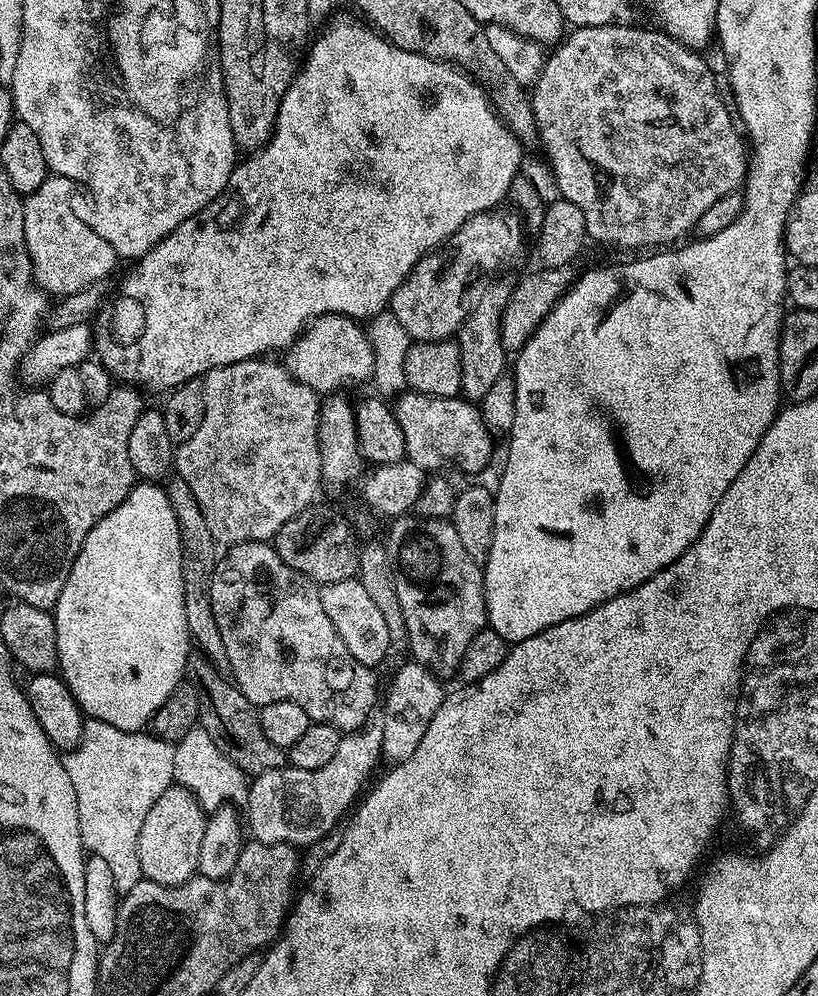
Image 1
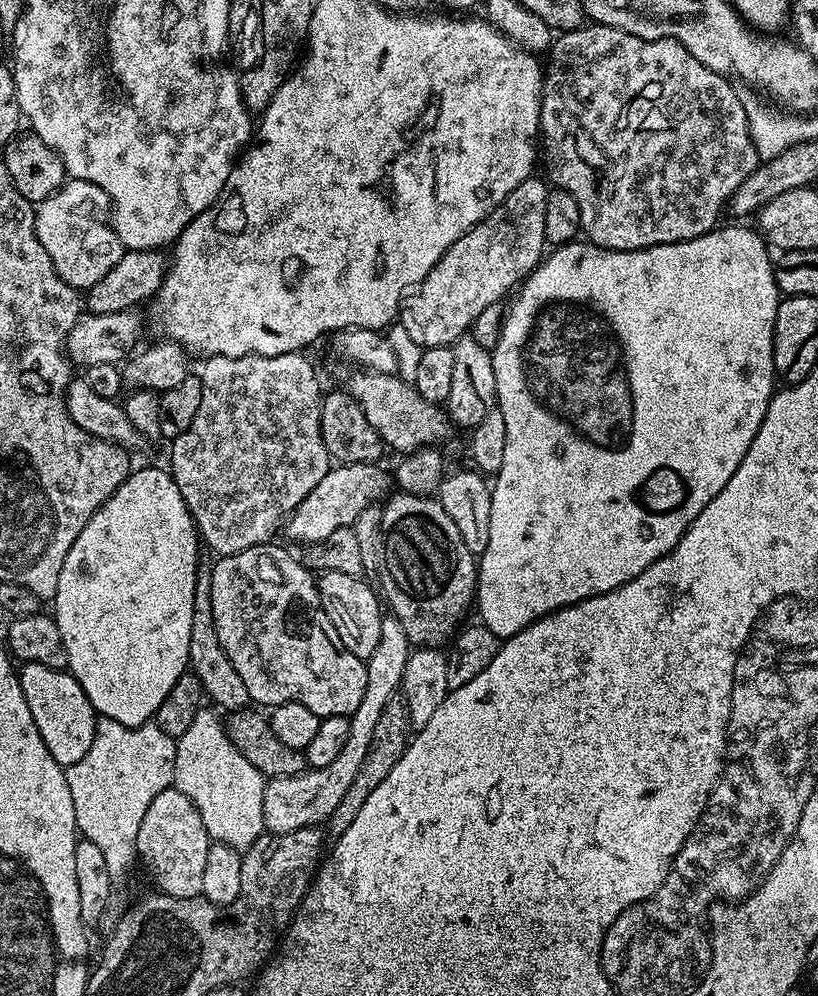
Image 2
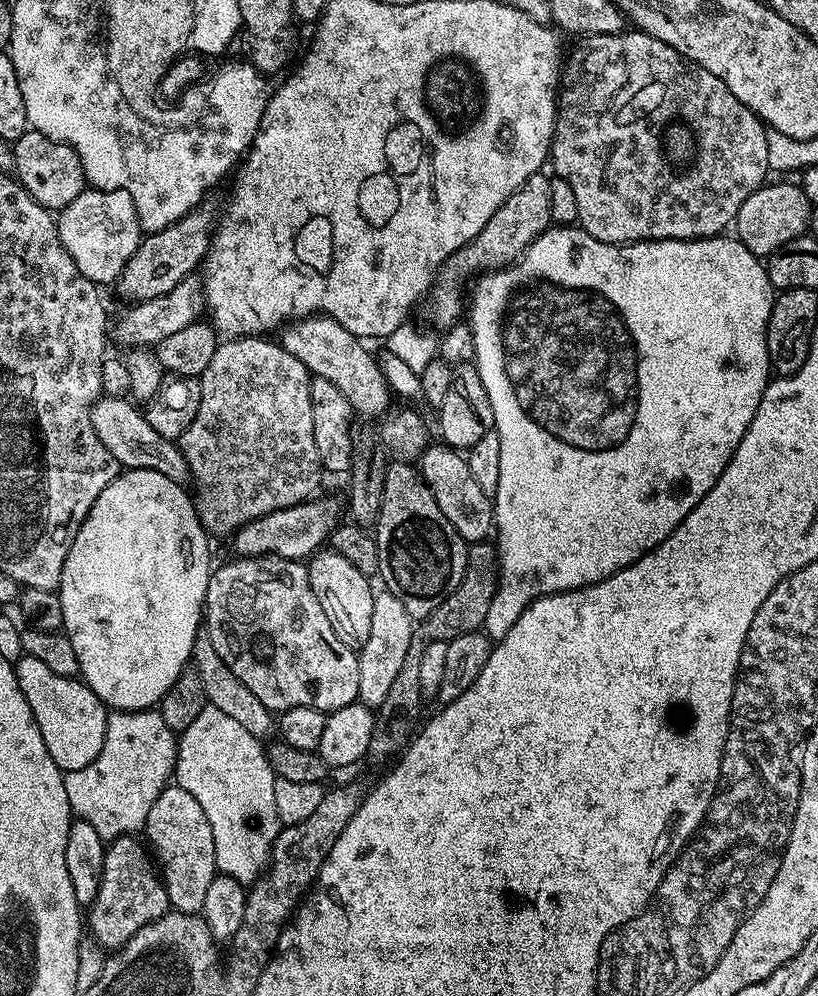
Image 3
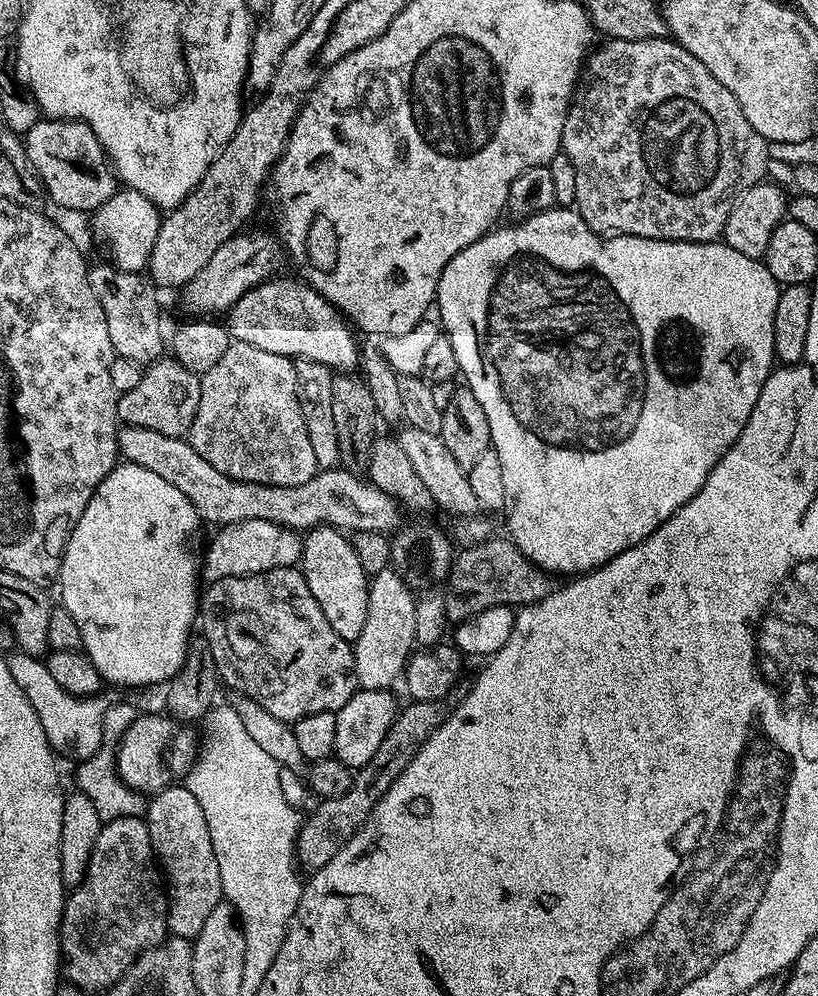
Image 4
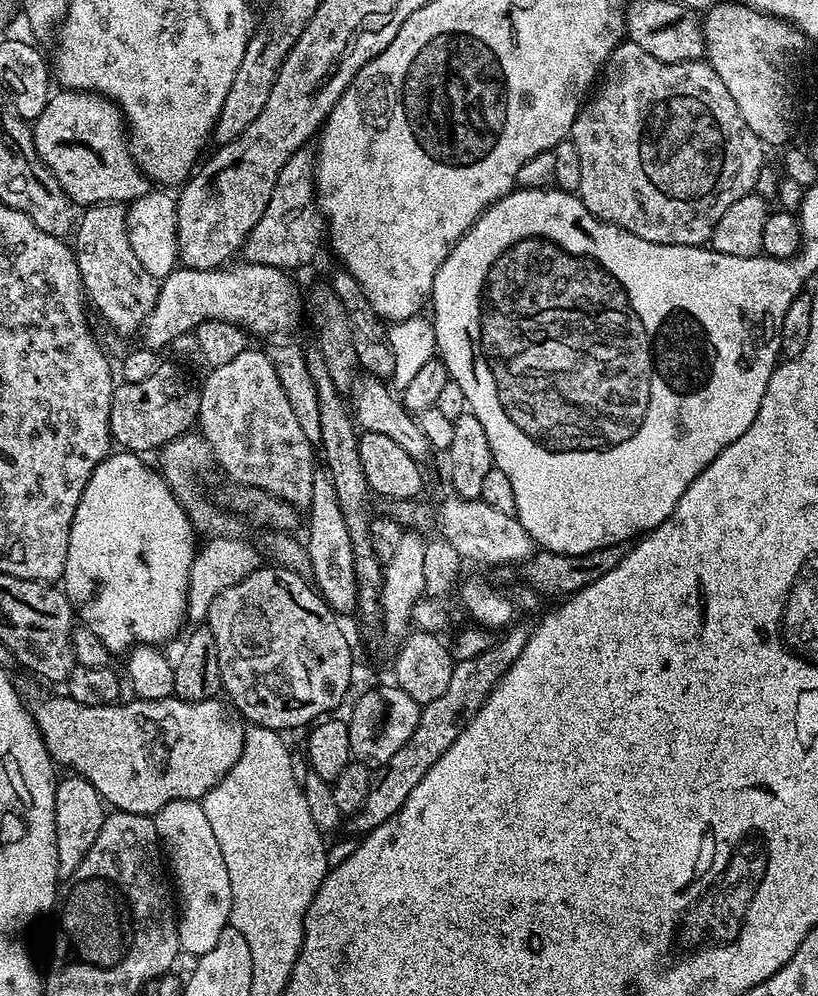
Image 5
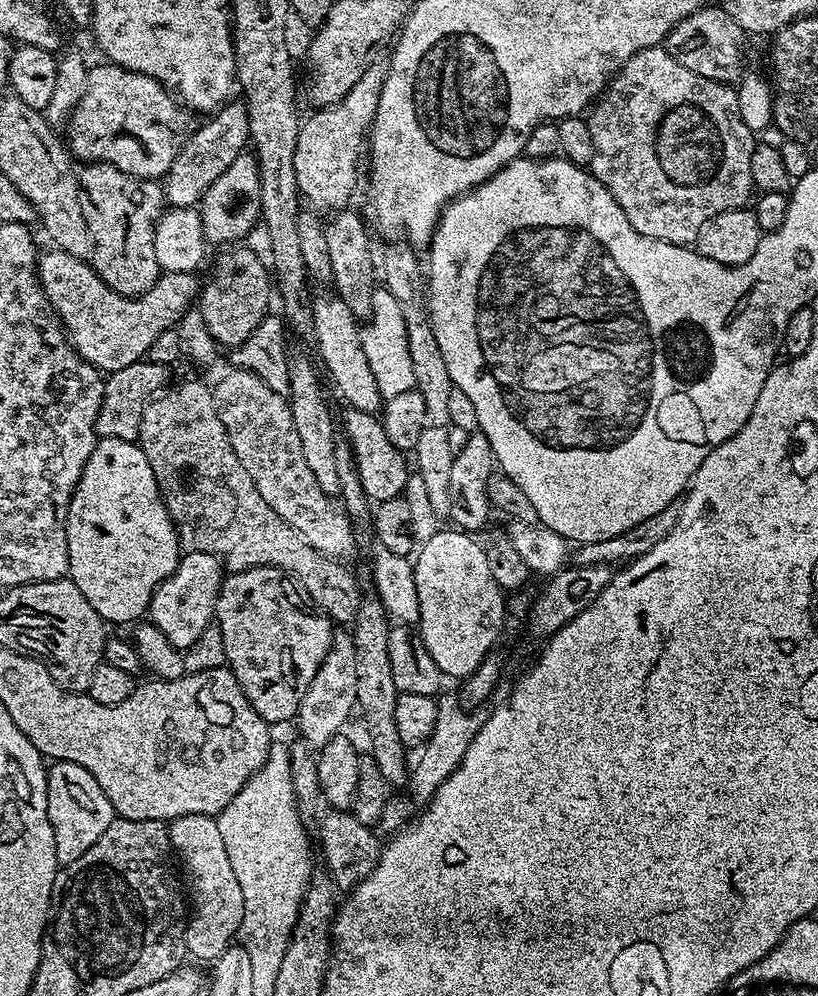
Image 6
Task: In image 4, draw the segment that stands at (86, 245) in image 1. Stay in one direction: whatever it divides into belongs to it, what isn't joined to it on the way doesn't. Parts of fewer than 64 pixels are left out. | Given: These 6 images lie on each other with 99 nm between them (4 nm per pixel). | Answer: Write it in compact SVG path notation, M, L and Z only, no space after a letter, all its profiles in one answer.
M125 187L117 190L91 217L97 238L108 243L111 263L124 272L138 273L147 269L148 256L154 250L154 238L158 238L161 219L161 209L156 208L146 194L138 194L138 190Z

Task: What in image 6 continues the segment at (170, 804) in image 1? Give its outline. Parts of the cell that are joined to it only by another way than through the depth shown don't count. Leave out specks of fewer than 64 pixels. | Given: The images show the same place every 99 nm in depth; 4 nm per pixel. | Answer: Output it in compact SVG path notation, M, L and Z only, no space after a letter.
M206 814L180 816L168 824L168 837L182 869L186 900L190 905L190 915L184 927L185 951L191 959L194 957L208 964L220 957L239 933L244 913L242 886L238 886L238 878L230 867L222 834L213 817Z

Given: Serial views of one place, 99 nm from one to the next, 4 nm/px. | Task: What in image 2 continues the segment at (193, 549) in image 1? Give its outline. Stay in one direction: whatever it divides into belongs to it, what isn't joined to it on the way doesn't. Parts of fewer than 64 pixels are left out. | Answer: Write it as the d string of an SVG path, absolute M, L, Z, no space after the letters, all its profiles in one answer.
M201 566L196 569L196 589L194 590L194 618L190 618L190 650L188 651L188 663L190 670L200 680L200 685L204 687L205 697L217 709L225 710L229 713L239 712L249 707L248 691L246 682L234 670L234 662L226 658L226 650L222 650L222 642L218 642L218 630L214 626L214 606L212 605L212 574L207 567Z

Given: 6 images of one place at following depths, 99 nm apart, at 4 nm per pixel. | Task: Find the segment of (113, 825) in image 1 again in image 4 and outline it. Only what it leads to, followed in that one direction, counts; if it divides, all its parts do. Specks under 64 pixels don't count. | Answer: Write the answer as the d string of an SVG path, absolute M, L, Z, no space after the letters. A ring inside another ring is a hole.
M109 703L106 710L106 722L104 723L104 742L105 744L97 752L83 761L76 772L75 787L90 798L94 804L94 810L98 810L101 821L107 822L114 818L126 818L127 816L143 817L146 812L146 800L139 792L135 792L116 772L116 752L113 746L119 745L124 739L126 730L134 723L138 715L138 709L132 704ZM112 744L112 748L111 748Z

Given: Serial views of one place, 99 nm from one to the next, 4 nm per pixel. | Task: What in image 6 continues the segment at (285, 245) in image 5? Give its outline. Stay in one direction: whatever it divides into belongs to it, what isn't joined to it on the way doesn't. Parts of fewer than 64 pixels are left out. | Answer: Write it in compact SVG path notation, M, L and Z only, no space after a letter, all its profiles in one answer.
M373 66L362 74L362 78L346 94L346 98L339 100L337 104L316 110L316 113L300 125L300 133L297 136L297 145L294 149L294 175L297 178L297 190L303 199L313 204L311 207L329 208L329 213L335 214L349 207L348 199L356 188L356 171L360 168L360 155L366 152L366 137L369 135L372 119L376 113L378 94L384 85L385 69Z

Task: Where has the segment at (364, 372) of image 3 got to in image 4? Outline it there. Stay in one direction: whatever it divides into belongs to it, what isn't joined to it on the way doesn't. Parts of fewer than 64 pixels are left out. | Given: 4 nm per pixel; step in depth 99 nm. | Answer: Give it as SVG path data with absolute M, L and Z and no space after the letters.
M280 279L265 280L263 284L251 288L246 294L242 294L242 298L238 298L234 307L228 309L226 327L229 337L235 342L246 342L246 346L258 346L258 350L266 350L270 354L282 354L296 360L322 362L322 366L331 368L336 374L355 373L360 362L361 349L356 348L356 340L352 337L353 329L346 323L340 309L299 279Z

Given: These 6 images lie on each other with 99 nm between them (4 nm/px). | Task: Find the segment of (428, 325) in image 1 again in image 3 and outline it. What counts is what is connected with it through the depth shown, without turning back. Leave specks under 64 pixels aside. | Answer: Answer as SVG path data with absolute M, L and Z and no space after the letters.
M539 171L498 210L494 210L494 218L482 226L482 230L466 246L462 246L446 262L436 274L436 282L430 289L430 301L432 300L432 320L440 327L440 330L453 328L461 319L460 315L466 312L466 288L464 292L464 283L468 279L471 281L477 274L483 274L489 270L499 270L506 264L511 264L513 260L518 259L522 253L534 242L534 238L541 236L544 231L552 224L552 215L550 214L550 186L552 180L544 177L545 173Z

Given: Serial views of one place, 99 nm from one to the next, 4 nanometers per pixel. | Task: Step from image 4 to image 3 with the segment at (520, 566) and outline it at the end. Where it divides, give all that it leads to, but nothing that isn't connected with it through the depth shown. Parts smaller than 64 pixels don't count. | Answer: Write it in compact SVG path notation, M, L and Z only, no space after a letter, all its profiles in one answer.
M495 543L468 544L466 570L462 574L462 582L458 582L458 586L454 586L451 594L430 615L423 617L413 627L410 646L406 649L406 659L402 661L402 666L398 670L398 675L394 677L382 706L375 709L376 729L368 747L368 756L371 759L386 760L390 756L397 757L408 747L417 729L416 719L420 716L420 700L422 701L418 665L422 662L422 654L426 650L429 639L451 638L483 629L486 610L490 610L490 602L494 598L499 582L500 554L496 550Z

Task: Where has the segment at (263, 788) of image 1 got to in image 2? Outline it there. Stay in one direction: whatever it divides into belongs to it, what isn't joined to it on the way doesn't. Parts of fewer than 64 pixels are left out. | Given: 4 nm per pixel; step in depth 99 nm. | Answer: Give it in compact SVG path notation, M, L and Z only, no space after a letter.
M391 614L385 615L378 646L366 662L366 691L358 702L358 710L352 712L348 722L350 734L346 738L346 746L342 746L338 758L334 758L330 766L308 768L290 778L271 778L265 783L262 814L264 827L269 833L279 834L320 826L330 814L334 814L334 806L338 806L338 802L342 802L342 794L350 790L350 782L354 782L358 769L362 767L362 758L366 758L366 750L370 750L370 737L374 735L374 725L378 723L382 710L386 710L386 702L401 691L402 674L406 670L409 651L410 645L406 630L402 630L402 622L398 622Z

